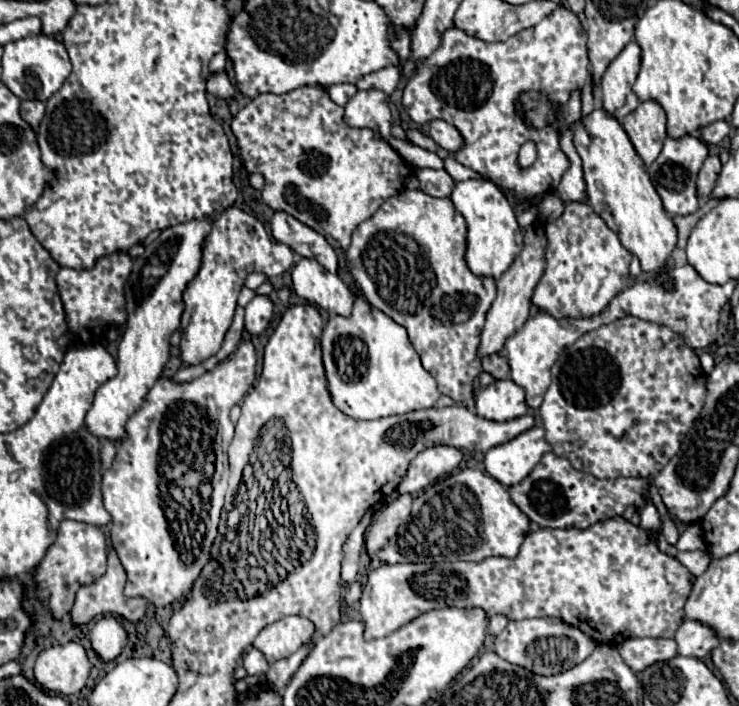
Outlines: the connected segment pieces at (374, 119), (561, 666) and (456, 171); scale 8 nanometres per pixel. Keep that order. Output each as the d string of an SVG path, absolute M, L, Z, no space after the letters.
M378 89L358 91L344 107L344 123L354 129L372 129L380 139L390 141L388 97Z
M554 617L508 621L506 629L494 639L494 649L502 659L514 665L522 665L538 675L556 675L566 671L566 663L568 669L582 663L596 649L596 645L598 643L594 639L590 639L576 627L570 627L568 623L562 623L562 619Z
M454 157L444 159L444 169L448 171L448 175L450 175L454 181L466 181L466 179L486 179L484 175L478 175L476 171L470 171L468 167L460 165Z

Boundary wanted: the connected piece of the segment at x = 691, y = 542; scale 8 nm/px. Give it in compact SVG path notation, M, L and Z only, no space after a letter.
M696 523L686 525L684 531L682 531L682 535L680 535L680 539L678 539L678 543L676 543L676 549L680 549L680 551L706 551L707 545L703 534L701 525L696 525Z

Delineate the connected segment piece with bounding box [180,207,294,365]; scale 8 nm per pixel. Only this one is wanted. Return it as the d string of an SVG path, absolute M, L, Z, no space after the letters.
M230 207L212 221L212 229L202 243L202 265L196 277L184 289L184 313L182 313L182 341L180 359L186 365L198 365L206 361L218 347L230 329L234 319L236 299L244 285L244 279L252 271L260 271L266 277L276 277L294 265L294 253L282 243L272 243L264 225L250 213Z

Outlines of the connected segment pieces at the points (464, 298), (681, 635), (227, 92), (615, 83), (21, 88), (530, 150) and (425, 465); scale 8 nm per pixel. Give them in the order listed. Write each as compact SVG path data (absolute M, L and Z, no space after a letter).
M400 191L386 199L382 207L364 223L360 223L352 235L352 243L346 249L346 271L366 297L366 301L394 319L408 331L408 337L422 359L424 369L436 379L440 393L452 397L456 403L472 397L472 381L481 372L493 375L496 380L510 375L508 361L501 353L476 359L480 343L480 331L484 327L486 311L490 309L496 285L490 279L476 277L465 260L466 223L460 213L454 211L450 199L436 199L422 191Z
M684 619L684 623L676 631L676 643L680 655L702 659L720 645L720 637L712 627L706 627L704 623L692 619Z
M220 71L220 73L210 73L208 75L208 91L216 97L222 97L222 99L232 99L236 95L236 87L230 83L226 71Z
M630 41L622 53L608 65L602 77L602 103L604 109L622 121L634 107L638 107L638 99L632 91L634 79L640 69L640 47L636 41Z
M30 35L6 43L2 67L4 67L2 81L18 99L38 99L38 101L50 99L50 95L54 95L62 87L72 69L64 45L46 35Z
M528 141L518 153L518 164L521 168L531 166L537 159L537 149L535 143Z
M438 445L438 447L430 447L426 451L420 451L412 459L406 477L398 485L398 491L400 493L420 491L426 485L430 485L432 481L436 481L440 475L446 475L452 469L456 469L460 461L462 461L462 453L456 447Z

